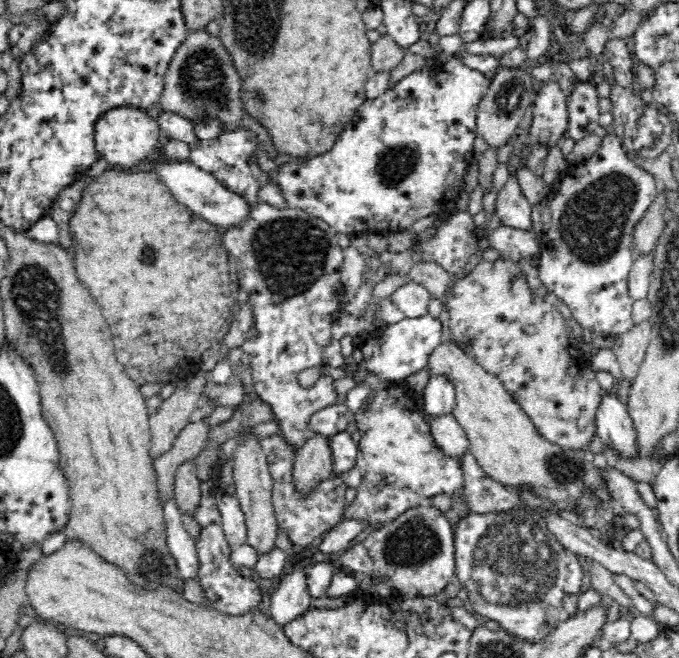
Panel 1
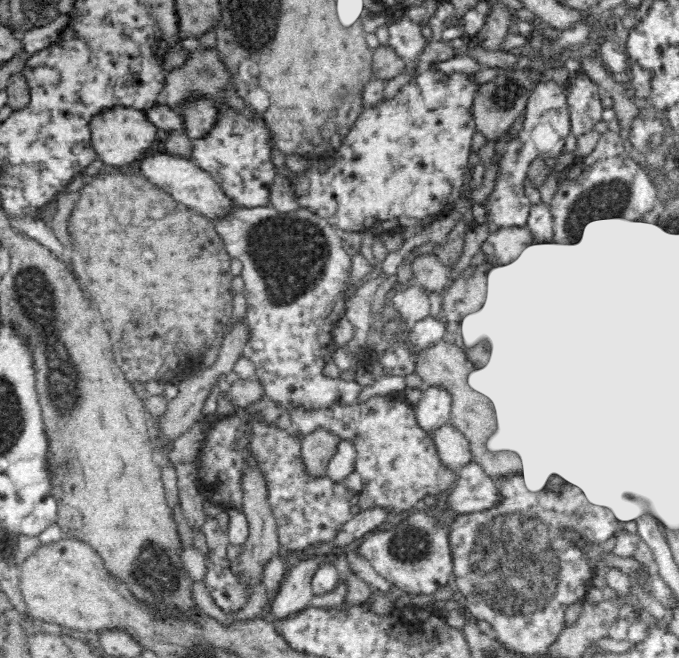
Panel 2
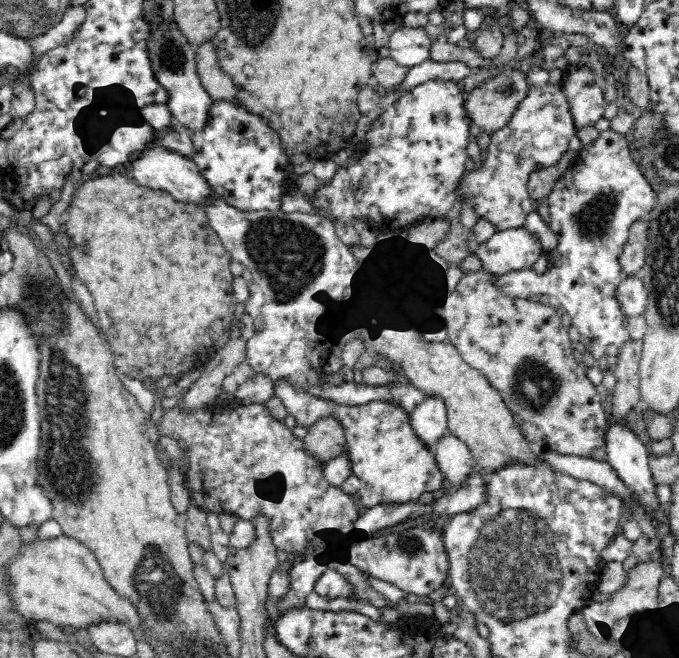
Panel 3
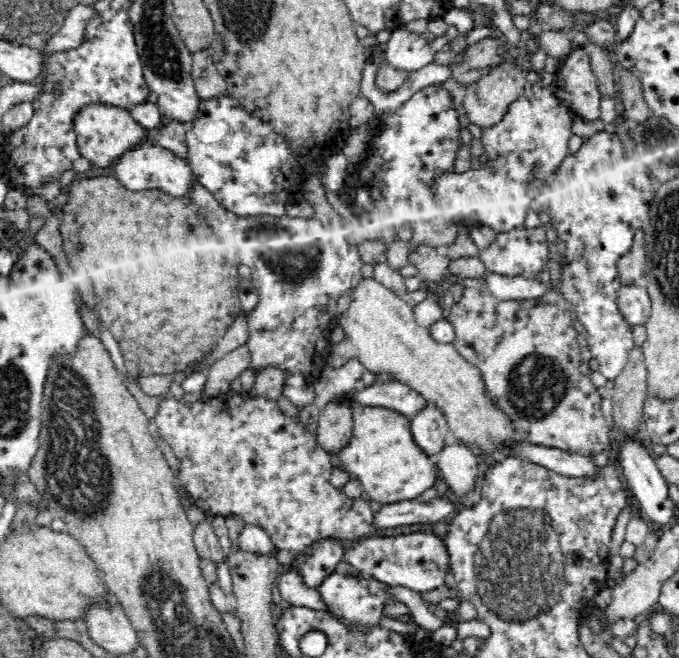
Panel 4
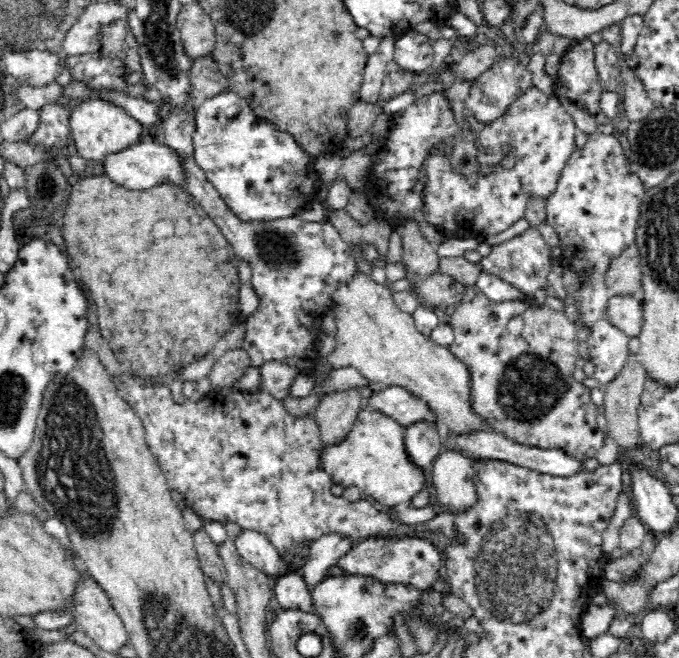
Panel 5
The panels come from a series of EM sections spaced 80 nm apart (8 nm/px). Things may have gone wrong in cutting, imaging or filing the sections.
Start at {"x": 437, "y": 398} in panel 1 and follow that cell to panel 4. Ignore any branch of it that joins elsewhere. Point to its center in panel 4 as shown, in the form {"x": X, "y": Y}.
{"x": 431, "y": 428}

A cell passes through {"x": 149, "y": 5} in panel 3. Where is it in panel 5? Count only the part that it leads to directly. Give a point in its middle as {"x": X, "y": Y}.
{"x": 166, "y": 65}

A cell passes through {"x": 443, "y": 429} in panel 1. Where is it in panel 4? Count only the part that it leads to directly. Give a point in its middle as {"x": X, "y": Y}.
{"x": 459, "y": 466}

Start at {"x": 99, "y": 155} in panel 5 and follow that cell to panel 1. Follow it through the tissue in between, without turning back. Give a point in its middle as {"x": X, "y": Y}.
{"x": 126, "y": 136}

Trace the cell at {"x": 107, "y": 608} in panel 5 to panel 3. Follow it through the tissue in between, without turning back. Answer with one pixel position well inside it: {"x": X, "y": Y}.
{"x": 112, "y": 639}

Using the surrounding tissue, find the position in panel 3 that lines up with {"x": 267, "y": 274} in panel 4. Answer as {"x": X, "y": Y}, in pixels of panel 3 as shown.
{"x": 263, "y": 275}

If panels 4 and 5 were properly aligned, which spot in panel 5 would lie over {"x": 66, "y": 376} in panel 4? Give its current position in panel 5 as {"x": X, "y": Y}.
{"x": 62, "y": 377}

